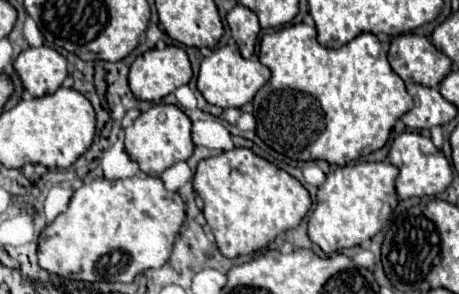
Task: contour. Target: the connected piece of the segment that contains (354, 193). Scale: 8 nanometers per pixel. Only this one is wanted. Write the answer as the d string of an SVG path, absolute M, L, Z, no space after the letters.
M387 159L381 162L366 160L353 161L344 168L336 168L326 176L326 182L318 188L316 194L316 208L308 220L308 236L314 244L318 244L326 254L338 252L342 248L352 248L376 236L390 221L399 200L395 189L395 180L398 168Z

